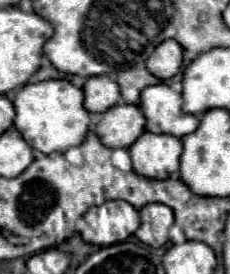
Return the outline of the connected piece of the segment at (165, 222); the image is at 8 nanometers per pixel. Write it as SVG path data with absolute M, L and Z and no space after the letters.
M146 204L140 210L142 224L134 232L134 236L146 246L160 248L168 242L168 230L174 224L174 214L164 204Z

